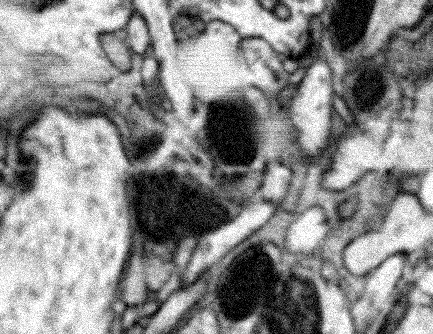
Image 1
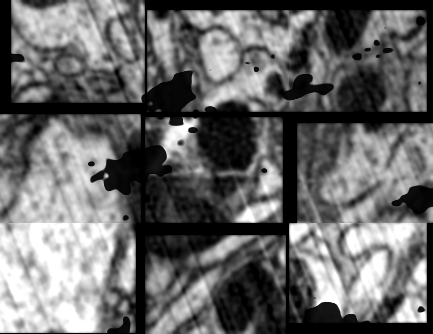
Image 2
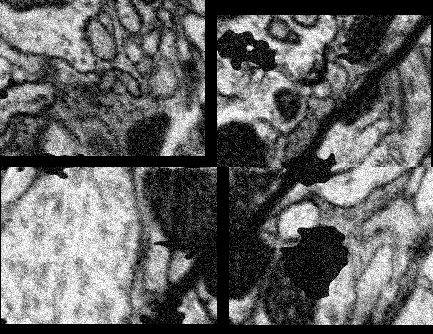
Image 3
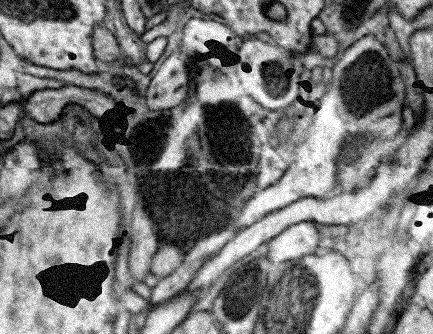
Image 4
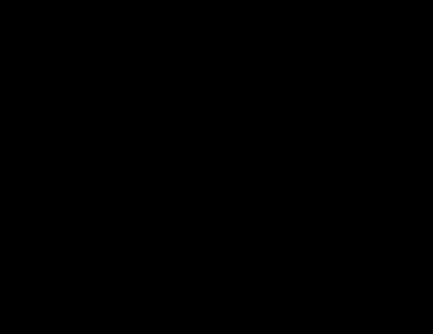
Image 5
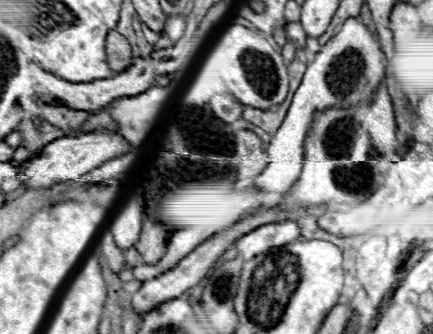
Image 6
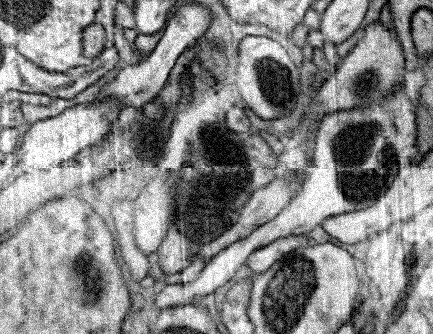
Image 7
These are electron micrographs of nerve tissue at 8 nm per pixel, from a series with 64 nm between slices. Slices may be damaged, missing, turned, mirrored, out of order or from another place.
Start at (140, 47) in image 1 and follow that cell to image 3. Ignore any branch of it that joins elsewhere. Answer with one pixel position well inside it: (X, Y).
(128, 15)

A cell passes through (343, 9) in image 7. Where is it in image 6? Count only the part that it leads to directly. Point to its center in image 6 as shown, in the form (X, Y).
(317, 13)

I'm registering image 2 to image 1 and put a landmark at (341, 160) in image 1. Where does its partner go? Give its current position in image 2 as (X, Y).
(348, 172)

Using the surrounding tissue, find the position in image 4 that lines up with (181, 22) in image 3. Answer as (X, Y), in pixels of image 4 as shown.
(185, 27)

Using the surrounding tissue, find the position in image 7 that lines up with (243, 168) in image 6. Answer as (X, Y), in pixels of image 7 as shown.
(258, 177)

